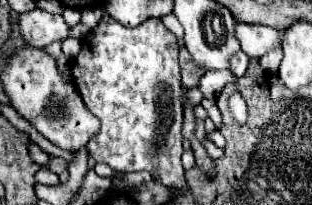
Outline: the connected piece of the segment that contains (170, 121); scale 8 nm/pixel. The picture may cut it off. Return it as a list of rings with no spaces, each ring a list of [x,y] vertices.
[[[107,16],[83,38],[83,48],[71,62],[71,74],[87,110],[101,120],[99,132],[87,144],[95,162],[109,164],[117,174],[147,170],[163,186],[185,186],[185,170],[181,166],[183,104],[177,56],[175,34],[157,18],[129,28]]]

